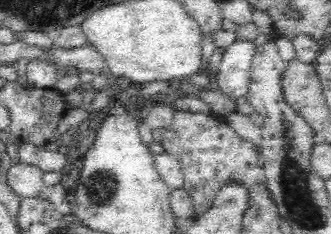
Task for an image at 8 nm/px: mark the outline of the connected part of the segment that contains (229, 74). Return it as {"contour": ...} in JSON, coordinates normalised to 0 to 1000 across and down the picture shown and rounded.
{"contour":[[[719,167],[701,184],[668,248],[656,299],[656,385],[680,415],[713,432],[740,419],[749,397],[758,321],[758,274],[770,235],[770,192],[758,175]]]}

